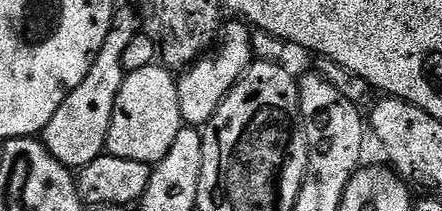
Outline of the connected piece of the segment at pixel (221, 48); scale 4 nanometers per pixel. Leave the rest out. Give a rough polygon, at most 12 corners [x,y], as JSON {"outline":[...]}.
{"outline":[[251,25],[220,43],[177,77],[183,125],[209,124],[255,63]]}

